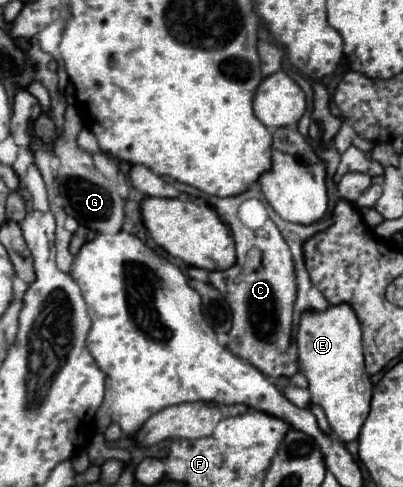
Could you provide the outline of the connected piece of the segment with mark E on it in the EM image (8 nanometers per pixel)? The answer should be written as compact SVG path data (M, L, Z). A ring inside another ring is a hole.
M342 303L328 307L328 311L304 313L300 319L296 343L300 371L308 379L312 403L324 409L330 429L340 441L356 441L360 435L360 427L370 411L372 381L364 369L362 329L354 311L350 309L350 305Z

